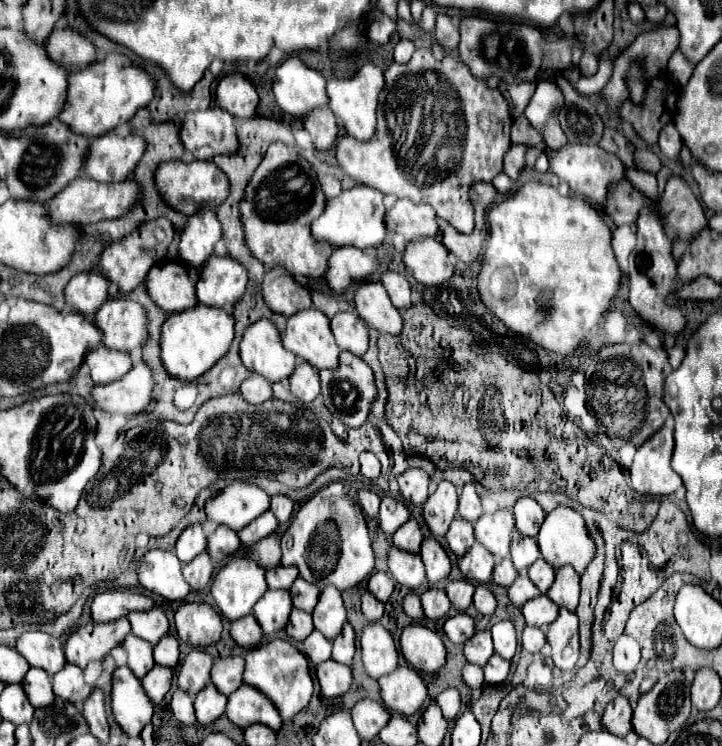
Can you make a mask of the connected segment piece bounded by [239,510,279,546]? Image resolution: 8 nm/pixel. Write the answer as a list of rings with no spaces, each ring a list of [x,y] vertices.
[[[267,510],[267,512],[263,512],[263,516],[255,518],[247,528],[239,530],[239,538],[241,538],[243,546],[251,546],[251,544],[259,542],[261,538],[273,534],[275,528],[277,528],[277,524],[279,522],[275,520],[275,514],[271,510]]]

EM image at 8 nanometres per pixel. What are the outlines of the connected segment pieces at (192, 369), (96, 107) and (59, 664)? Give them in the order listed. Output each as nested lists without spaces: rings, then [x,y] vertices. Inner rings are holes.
[[[197,304],[195,308],[187,308],[183,312],[173,312],[161,332],[161,360],[171,376],[179,376],[181,380],[195,380],[203,372],[207,372],[219,358],[223,358],[233,342],[235,320],[225,308],[211,308],[205,304]]]
[[[111,52],[105,58],[89,64],[83,70],[71,72],[69,90],[59,120],[71,126],[73,132],[87,136],[101,136],[115,130],[119,124],[129,122],[141,106],[147,106],[155,96],[155,78],[139,66],[129,66],[129,58]]]
[[[45,632],[21,634],[15,648],[19,650],[19,654],[25,656],[25,660],[31,666],[43,668],[49,676],[53,676],[67,664],[65,656],[63,656],[63,642]]]

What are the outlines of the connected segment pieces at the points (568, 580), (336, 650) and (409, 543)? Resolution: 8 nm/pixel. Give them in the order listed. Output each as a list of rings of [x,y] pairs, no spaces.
[[[563,566],[557,570],[555,584],[549,588],[547,596],[567,610],[575,610],[579,604],[579,574],[571,570],[571,566]]]
[[[347,622],[343,626],[343,632],[333,640],[333,660],[351,666],[353,656],[355,656],[355,630]]]
[[[409,518],[395,534],[393,534],[393,544],[401,550],[407,550],[407,552],[419,552],[419,546],[421,546],[421,540],[423,540],[423,532],[421,532],[421,526],[415,518]]]

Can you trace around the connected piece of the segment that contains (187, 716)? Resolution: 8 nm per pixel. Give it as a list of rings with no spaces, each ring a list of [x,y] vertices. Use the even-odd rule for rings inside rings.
[[[175,690],[173,692],[173,700],[171,700],[171,710],[173,716],[181,722],[181,724],[195,724],[195,708],[193,708],[193,698],[183,692],[183,690]]]

